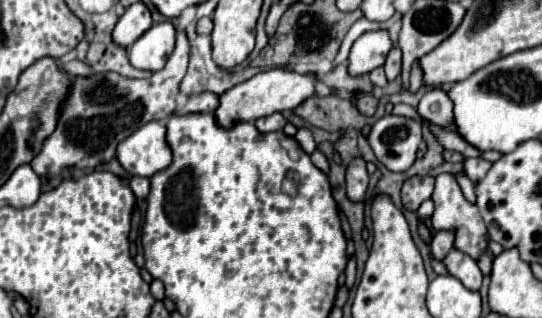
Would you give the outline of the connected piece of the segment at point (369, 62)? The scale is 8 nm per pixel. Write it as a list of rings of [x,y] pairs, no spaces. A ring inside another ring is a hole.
[[[368,31],[364,33],[350,51],[348,69],[352,75],[368,75],[376,67],[382,67],[394,41],[388,31]]]

